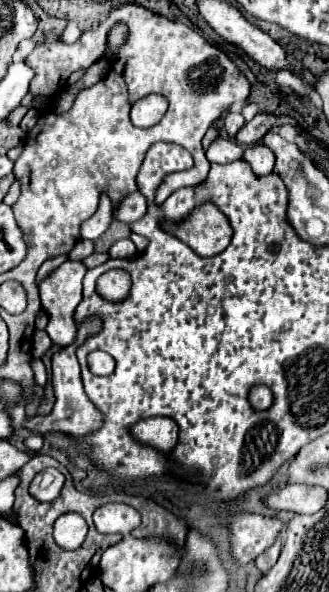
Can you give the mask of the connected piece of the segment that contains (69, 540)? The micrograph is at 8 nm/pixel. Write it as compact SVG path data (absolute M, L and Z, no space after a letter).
M78 512L62 514L53 528L53 537L66 550L75 550L84 542L88 532L86 520Z

